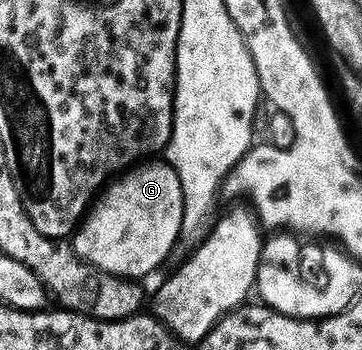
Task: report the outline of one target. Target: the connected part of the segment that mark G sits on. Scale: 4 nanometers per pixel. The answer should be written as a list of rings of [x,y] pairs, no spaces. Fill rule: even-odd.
[[[141,161],[128,168],[94,198],[71,236],[73,251],[84,263],[109,275],[120,275],[137,281],[142,278],[140,275],[151,274],[168,257],[173,242],[181,235],[183,193],[179,177],[175,177],[175,169],[171,169],[171,165],[164,161],[153,162],[157,161]]]

